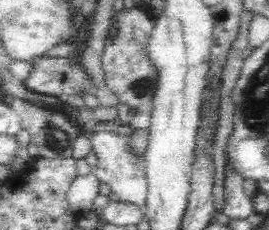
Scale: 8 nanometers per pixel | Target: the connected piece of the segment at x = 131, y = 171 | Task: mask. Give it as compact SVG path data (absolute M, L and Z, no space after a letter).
M101 131L95 135L92 149L98 157L98 165L95 167L97 179L109 185L116 199L131 203L144 211L148 193L146 169L143 163L138 163L130 155L128 137L111 131Z

